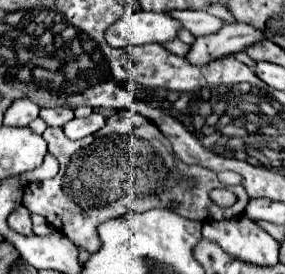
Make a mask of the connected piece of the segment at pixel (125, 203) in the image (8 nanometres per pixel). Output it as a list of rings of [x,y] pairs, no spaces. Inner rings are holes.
[[[118,110],[106,120],[106,126],[94,134],[92,140],[108,142],[110,148],[88,148],[90,138],[70,140],[62,128],[46,128],[42,138],[48,144],[48,152],[60,160],[60,172],[52,180],[32,182],[24,188],[22,204],[46,218],[56,230],[66,234],[78,248],[88,252],[98,250],[98,224],[118,218],[128,212],[146,212],[152,208],[170,208],[190,220],[222,220],[236,218],[244,212],[250,196],[242,186],[232,186],[238,202],[232,208],[218,208],[210,200],[210,190],[220,188],[216,172],[204,166],[188,166],[178,160],[166,148],[166,136],[144,116],[134,110]],[[190,178],[198,178],[198,186],[190,186]],[[178,200],[180,206],[172,208],[170,202]]]

